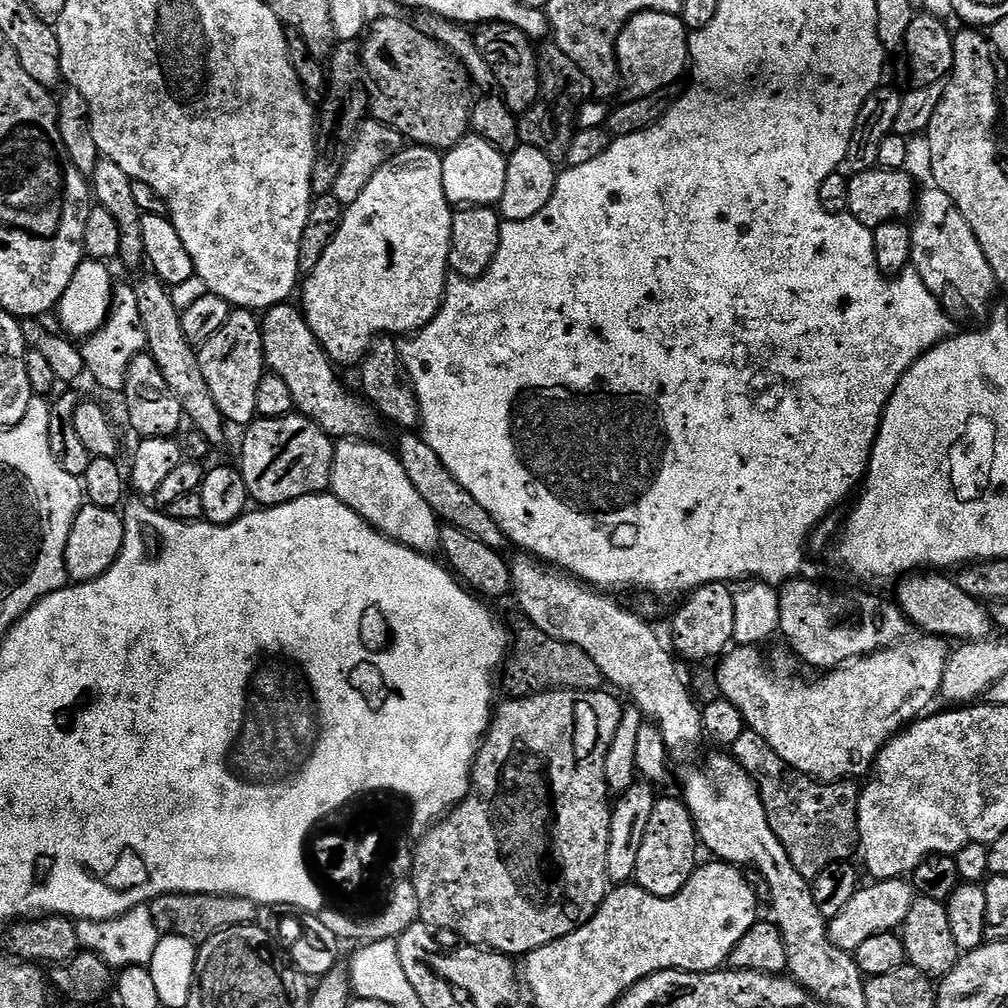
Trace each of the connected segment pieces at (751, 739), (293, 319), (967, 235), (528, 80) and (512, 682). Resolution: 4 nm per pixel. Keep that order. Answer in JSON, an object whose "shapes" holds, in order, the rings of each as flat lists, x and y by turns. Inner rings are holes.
{"shapes":[[[751,730,744,731,730,752,758,786,770,830,778,834,778,842,786,846,786,854,790,854,790,862,794,862,794,870,798,870,802,878,812,881,826,866,851,861,852,855,857,855,861,789,855,788,851,779,825,782,803,776,778,758,771,746]],[[285,302,267,309,262,316,260,333,267,371,286,382,294,409,299,415,313,420,326,435,337,441,372,442,377,439,381,417,355,391,348,392,347,386,336,377,337,369,324,353,324,347,310,330,303,311,297,305,295,308,292,302]],[[928,186,925,192,923,189,917,195,910,227,911,267,914,271,919,276,929,276,933,285,953,288,964,299,964,304,970,311,982,311,987,306,988,299,998,291,998,285,990,270,990,262,986,262,986,254,982,254,982,246,978,246,978,238,974,238,974,230,970,230,966,218,962,218,958,206,954,206,950,194,935,186]],[[489,22,481,24,474,32,478,53,486,60,493,70,496,88,499,95,504,97,504,104,513,114,523,114,536,105,540,99,542,73,538,63,538,52,533,41,529,40,522,30,509,24]],[[521,623,521,628,514,632,514,643,502,672,502,688,512,698,536,696,539,692,598,692,605,687,606,681,602,670,590,659,586,650,570,646,570,642,558,642,550,634,542,634,533,624]]]}

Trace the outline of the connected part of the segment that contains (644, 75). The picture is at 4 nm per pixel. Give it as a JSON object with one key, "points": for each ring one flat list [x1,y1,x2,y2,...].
{"points":[[643,12,631,16,618,34,616,66,623,95,630,100,658,94,658,90,672,88,680,75,689,67,688,37,690,33,679,16,661,12]]}

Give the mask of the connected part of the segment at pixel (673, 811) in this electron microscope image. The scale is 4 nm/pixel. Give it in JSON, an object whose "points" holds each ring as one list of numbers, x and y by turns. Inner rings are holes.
{"points":[[657,799,654,814,650,814,650,823,646,825,646,835,643,836,642,846,638,850,638,866,634,877,636,887,658,898,676,896,696,873,696,848,698,852,696,824,683,799]]}

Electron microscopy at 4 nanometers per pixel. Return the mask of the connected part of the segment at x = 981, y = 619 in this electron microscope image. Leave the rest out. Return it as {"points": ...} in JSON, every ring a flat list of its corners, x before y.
{"points":[[928,570,923,574,905,575,899,581,900,589,894,595,894,600,904,612,909,625,913,629,921,628,919,631,929,636,953,636,956,642,989,639,994,632,991,611,981,601,966,594,966,590,956,585,955,579,947,580,944,576,947,575]]}

